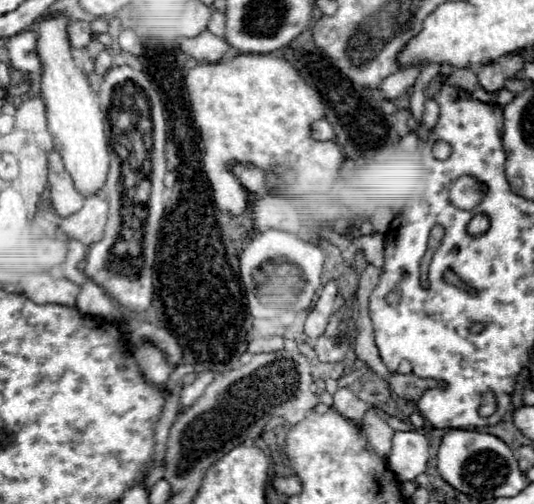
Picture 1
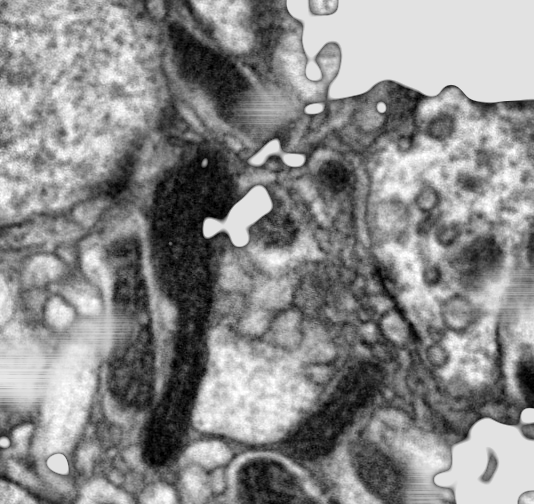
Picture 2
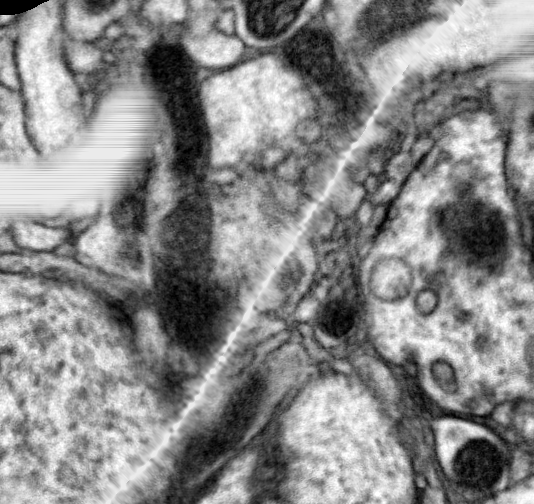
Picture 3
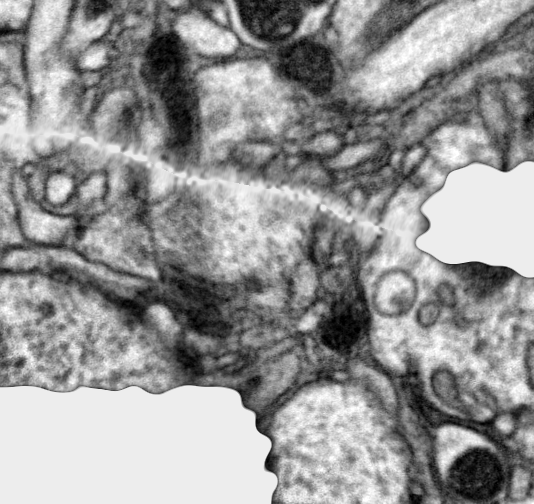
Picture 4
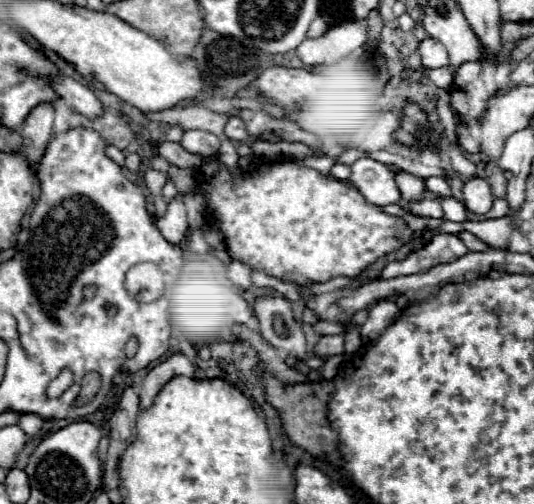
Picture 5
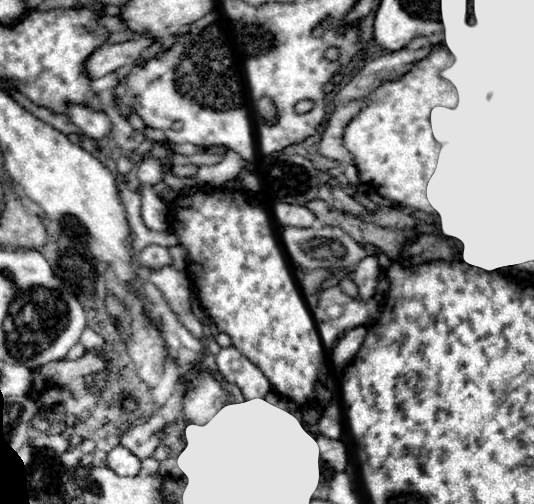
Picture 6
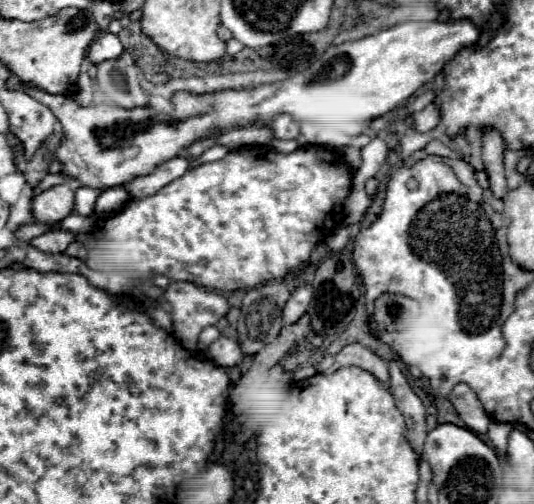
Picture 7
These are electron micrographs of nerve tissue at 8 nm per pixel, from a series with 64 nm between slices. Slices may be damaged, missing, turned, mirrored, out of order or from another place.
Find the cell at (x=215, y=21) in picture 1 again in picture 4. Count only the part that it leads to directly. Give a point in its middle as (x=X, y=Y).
(x=216, y=10)

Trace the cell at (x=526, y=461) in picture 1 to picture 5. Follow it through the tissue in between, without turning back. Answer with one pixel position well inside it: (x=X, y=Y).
(x=17, y=489)

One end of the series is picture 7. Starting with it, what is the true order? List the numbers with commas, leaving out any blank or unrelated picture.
7, 6, 5, 4, 3, 2, 1

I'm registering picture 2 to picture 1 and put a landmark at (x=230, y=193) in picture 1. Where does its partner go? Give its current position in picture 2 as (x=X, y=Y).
(x=230, y=309)

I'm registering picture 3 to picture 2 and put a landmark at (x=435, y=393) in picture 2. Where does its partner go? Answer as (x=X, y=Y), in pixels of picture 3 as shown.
(x=444, y=103)

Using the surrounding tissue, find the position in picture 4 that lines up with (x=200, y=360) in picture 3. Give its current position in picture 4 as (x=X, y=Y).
(x=210, y=343)

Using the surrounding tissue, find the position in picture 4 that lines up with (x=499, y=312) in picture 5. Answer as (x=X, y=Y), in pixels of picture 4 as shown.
(x=44, y=310)

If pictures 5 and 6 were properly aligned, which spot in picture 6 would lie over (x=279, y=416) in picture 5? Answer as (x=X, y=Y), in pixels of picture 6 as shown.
(x=418, y=225)

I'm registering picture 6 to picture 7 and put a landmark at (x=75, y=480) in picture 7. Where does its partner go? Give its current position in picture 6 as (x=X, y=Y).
(x=529, y=380)

